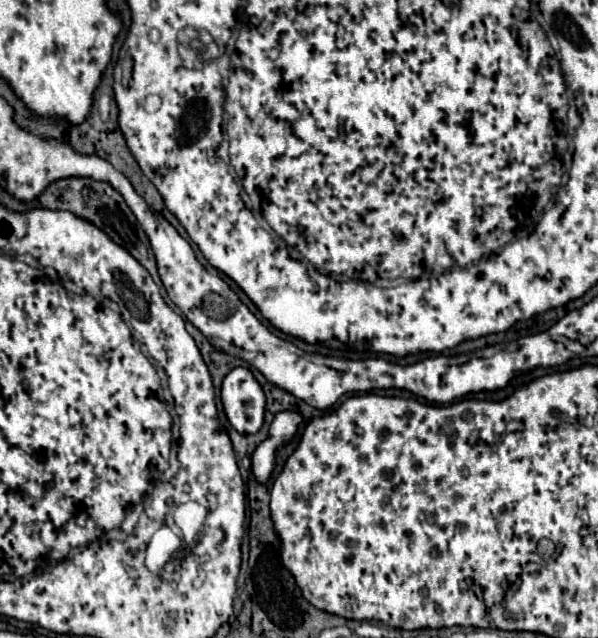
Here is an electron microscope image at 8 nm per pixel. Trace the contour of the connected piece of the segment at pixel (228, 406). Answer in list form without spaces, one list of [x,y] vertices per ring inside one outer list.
[[[236,367],[224,377],[222,403],[236,431],[258,431],[262,427],[266,395],[250,369]]]

